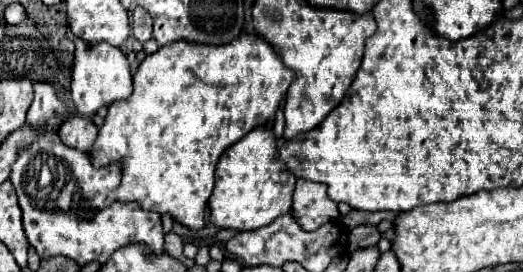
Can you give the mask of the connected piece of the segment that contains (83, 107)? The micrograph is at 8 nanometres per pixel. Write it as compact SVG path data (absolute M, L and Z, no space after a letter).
M67 26L67 37L75 42L75 64L73 64L73 74L71 74L71 96L75 102L75 108L83 116L95 114L101 106L109 106L111 102L125 100L131 96L133 90L133 80L131 80L131 70L127 64L127 56L105 42L101 44L89 44L83 42L81 38L75 38L69 26Z

